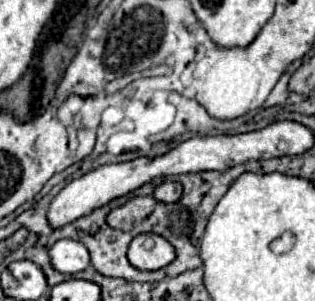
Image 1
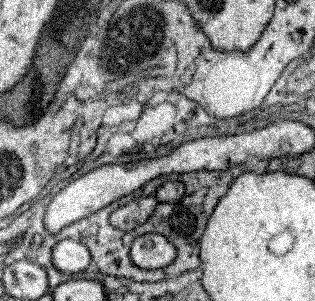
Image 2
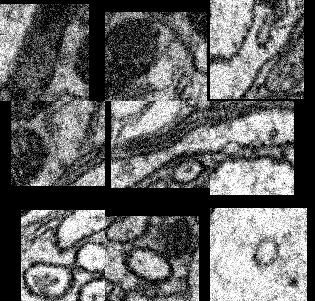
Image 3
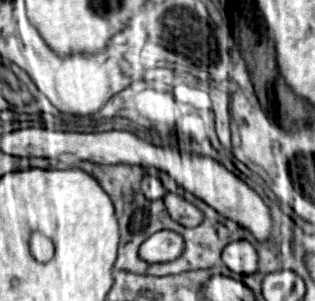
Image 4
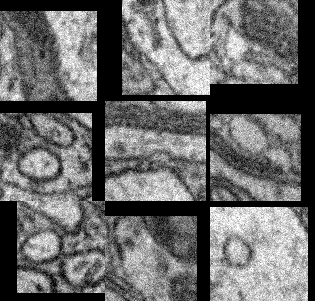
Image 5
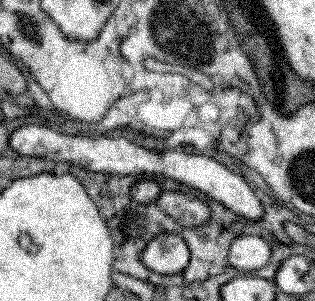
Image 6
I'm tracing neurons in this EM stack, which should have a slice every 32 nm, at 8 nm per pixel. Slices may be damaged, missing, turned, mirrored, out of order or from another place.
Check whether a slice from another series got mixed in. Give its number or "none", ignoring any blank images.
none

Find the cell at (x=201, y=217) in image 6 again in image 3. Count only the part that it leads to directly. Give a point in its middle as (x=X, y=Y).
(x=125, y=230)

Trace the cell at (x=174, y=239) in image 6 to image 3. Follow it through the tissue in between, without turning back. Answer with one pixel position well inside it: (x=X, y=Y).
(x=150, y=266)

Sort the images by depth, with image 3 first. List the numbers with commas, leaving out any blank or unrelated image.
3, 5, 4, 2, 1, 6

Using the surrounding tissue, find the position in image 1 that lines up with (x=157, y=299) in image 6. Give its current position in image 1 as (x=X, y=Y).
(x=158, y=295)

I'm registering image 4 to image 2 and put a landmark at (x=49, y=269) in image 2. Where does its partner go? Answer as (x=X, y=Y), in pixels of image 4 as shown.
(x=261, y=275)

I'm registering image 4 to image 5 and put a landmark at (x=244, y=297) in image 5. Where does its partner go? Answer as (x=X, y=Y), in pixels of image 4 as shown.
(x=48, y=295)

